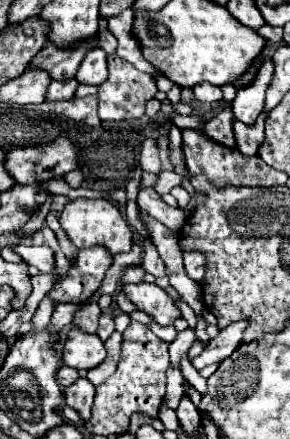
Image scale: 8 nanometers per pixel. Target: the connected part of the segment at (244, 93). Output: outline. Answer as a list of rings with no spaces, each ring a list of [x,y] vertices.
[[[264,58],[260,62],[260,68],[254,76],[254,80],[240,88],[234,102],[232,102],[232,110],[234,116],[244,122],[244,124],[254,124],[254,120],[258,118],[258,114],[264,110],[264,100],[266,100],[266,90],[270,86],[274,78],[274,60],[272,58]]]

